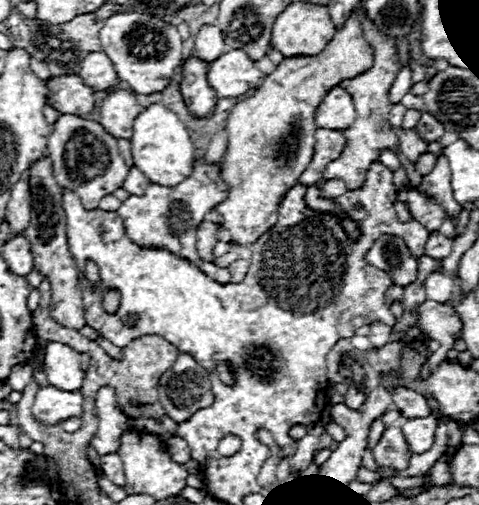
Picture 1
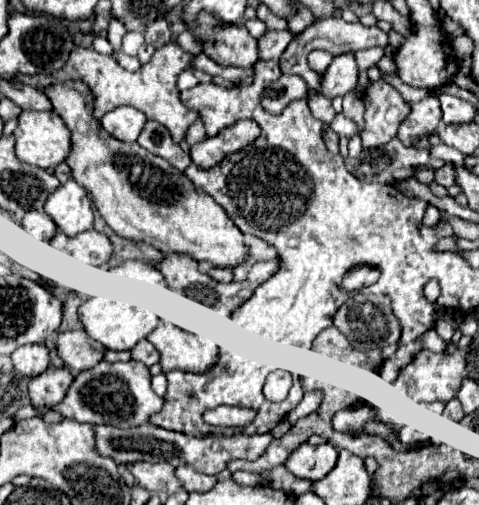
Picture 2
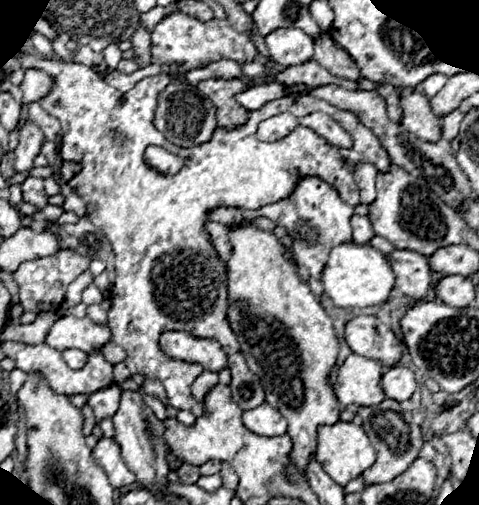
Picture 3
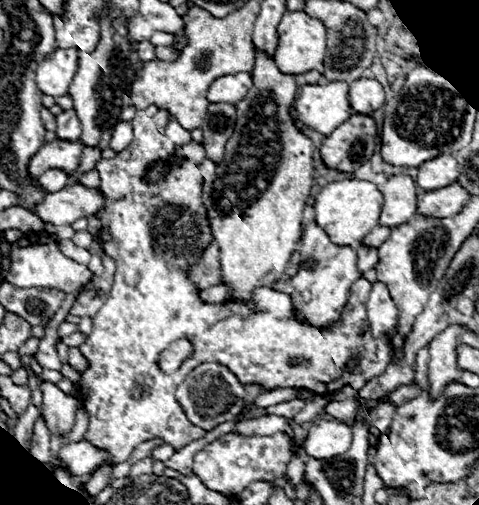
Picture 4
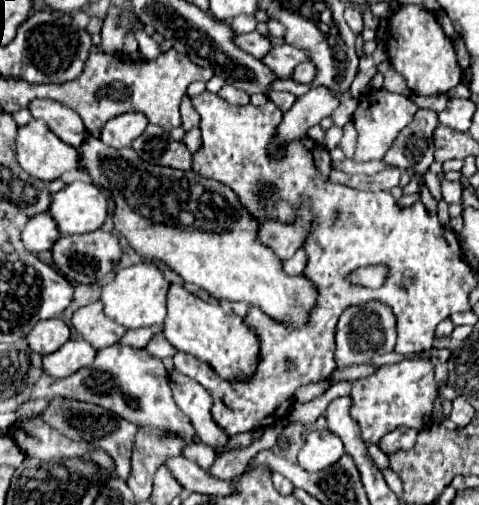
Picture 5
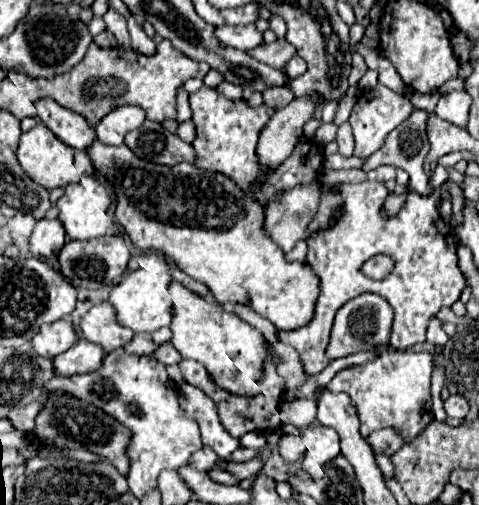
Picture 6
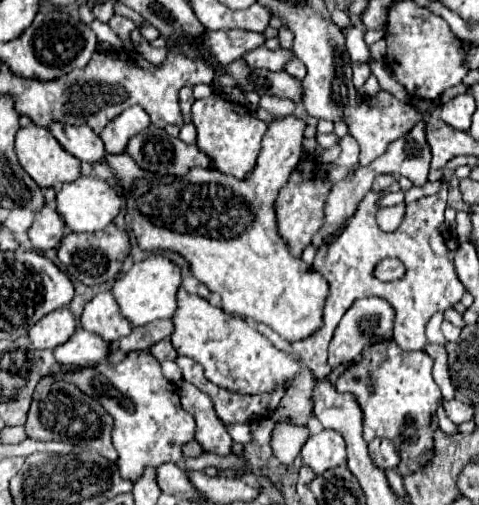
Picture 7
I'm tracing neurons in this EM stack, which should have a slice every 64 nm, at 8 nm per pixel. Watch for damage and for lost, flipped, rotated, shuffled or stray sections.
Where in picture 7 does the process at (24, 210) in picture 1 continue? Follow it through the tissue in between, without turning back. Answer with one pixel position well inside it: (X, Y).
(219, 490)

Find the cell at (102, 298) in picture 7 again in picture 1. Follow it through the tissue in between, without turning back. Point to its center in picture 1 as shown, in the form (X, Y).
(117, 109)

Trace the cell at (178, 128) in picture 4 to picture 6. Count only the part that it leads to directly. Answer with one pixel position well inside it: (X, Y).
(184, 111)

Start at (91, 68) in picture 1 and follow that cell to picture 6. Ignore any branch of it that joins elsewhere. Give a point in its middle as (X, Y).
(55, 338)

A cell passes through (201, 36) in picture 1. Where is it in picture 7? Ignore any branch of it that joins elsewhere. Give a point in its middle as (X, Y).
(46, 233)

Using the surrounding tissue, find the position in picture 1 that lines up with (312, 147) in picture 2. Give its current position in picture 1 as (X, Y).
(350, 300)

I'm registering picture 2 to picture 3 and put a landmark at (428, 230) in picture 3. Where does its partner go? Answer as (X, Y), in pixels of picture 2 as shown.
(94, 391)

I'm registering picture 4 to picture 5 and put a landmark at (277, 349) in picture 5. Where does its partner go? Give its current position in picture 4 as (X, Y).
(281, 341)

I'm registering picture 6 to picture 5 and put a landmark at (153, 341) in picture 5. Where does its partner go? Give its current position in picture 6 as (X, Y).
(157, 347)

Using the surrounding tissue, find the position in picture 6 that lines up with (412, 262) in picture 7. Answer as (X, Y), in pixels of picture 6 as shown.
(408, 256)

